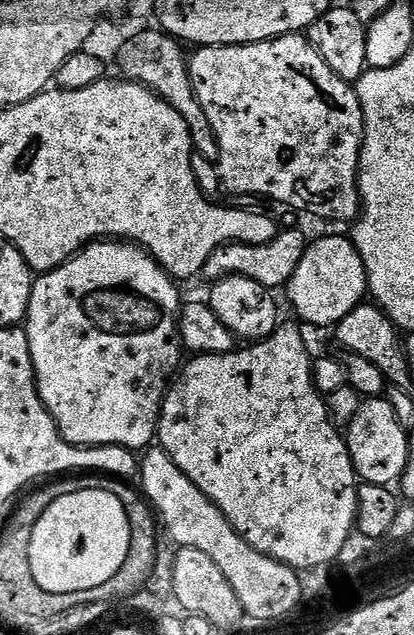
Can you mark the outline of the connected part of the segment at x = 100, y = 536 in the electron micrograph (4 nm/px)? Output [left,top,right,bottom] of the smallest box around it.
[26,488,132,594]

